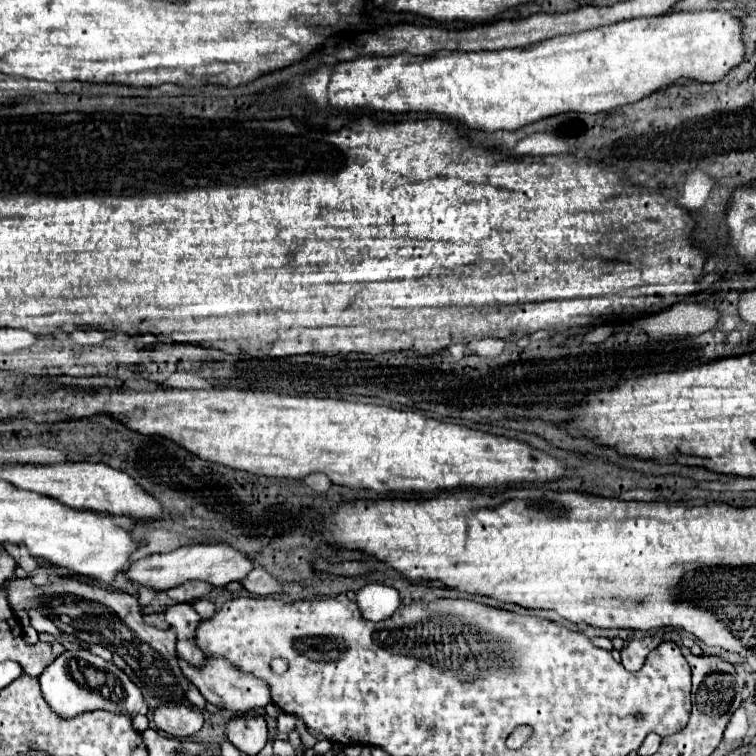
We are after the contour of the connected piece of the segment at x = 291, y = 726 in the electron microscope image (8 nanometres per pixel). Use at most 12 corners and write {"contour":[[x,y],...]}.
{"contour":[[281,712],[277,729],[282,733],[295,730],[295,716]]}

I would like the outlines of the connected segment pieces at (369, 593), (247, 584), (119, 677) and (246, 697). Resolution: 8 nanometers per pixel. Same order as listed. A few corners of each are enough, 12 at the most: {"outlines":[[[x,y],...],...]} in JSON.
{"outlines":[[[366,585],[356,593],[368,621],[390,619],[402,605],[388,585]],[[254,567],[242,585],[254,595],[282,591],[280,581]],[[86,649],[38,677],[58,717],[146,715],[142,691]],[[224,659],[184,675],[208,703],[232,713],[264,709],[266,681],[238,673]]]}

